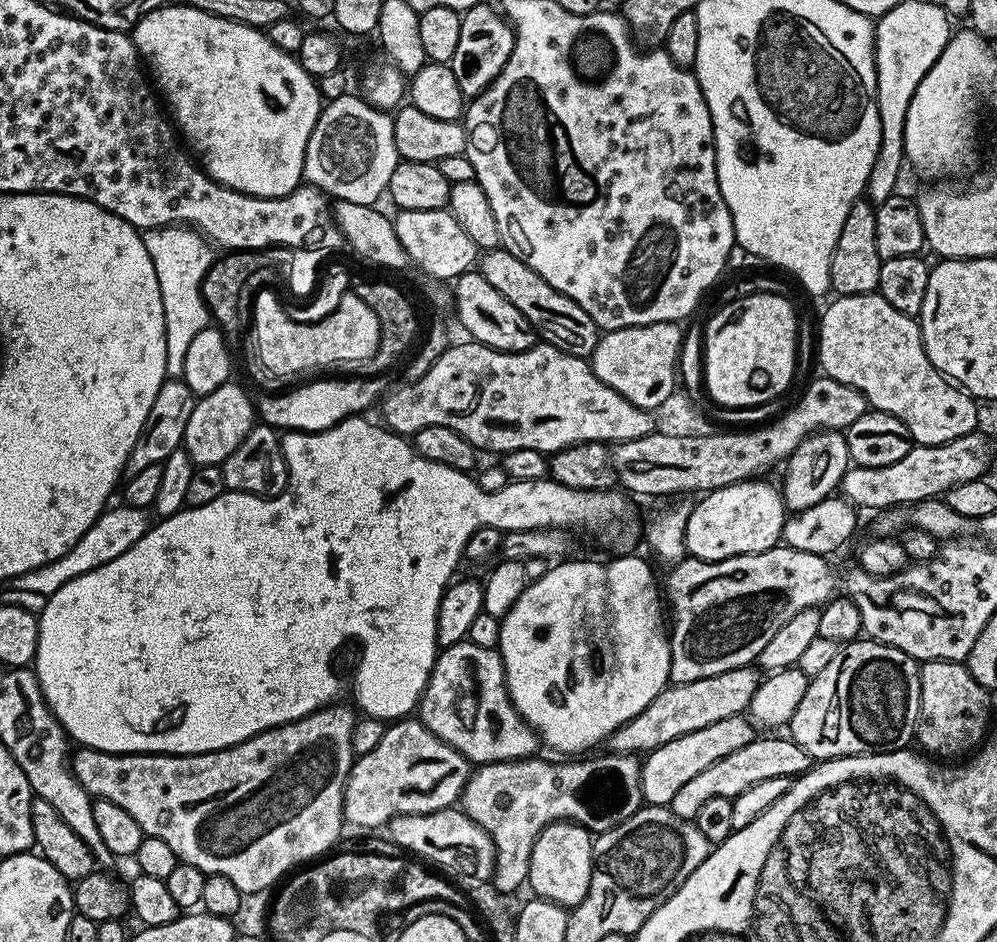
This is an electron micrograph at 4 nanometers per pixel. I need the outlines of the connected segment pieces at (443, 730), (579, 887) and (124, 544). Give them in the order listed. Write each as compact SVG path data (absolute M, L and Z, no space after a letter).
M465 642L443 649L437 655L436 665L432 667L424 693L420 695L418 719L434 735L442 738L442 742L458 750L476 766L503 760L526 760L537 755L538 737L512 705L508 688L504 684L504 663L496 648L483 648Z
M557 822L548 825L534 842L534 854L530 854L530 870L527 887L533 888L535 895L542 900L564 905L571 910L586 898L586 890L592 877L593 833L581 824Z
M121 503L119 507L105 508L94 526L90 526L90 530L86 530L86 534L82 534L82 538L78 538L78 542L74 542L74 546L66 550L66 554L62 554L62 558L54 558L54 562L38 566L38 570L26 570L26 574L16 576L10 581L11 587L16 587L20 592L29 592L32 596L47 598L62 590L66 582L90 570L98 570L98 566L106 566L106 562L114 562L118 554L126 554L126 550L130 550L130 546L134 546L134 542L138 542L138 538L148 532L150 519L148 520L149 513L143 508L135 508L126 503Z

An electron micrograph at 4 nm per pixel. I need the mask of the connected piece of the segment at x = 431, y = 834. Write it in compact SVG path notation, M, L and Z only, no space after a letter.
M459 807L443 808L430 814L395 816L386 828L387 831L392 831L393 842L398 847L405 848L400 850L421 861L433 860L434 863L457 872L462 879L472 880L471 882L488 882L493 879L496 851L492 839L486 834L486 830L482 830L482 826L475 824Z

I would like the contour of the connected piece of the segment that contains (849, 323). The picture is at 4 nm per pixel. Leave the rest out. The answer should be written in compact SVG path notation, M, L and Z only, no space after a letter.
M876 292L836 296L833 301L820 320L820 364L824 367L823 375L846 386L854 386L854 390L862 393L875 411L897 416L910 430L916 444L945 444L977 431L977 401L932 365L924 349L920 325L913 317L894 310L894 306L890 306L890 302Z

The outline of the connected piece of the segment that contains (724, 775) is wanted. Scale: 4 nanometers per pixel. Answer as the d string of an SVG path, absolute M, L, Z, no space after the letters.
M780 734L761 736L764 736L761 740L760 737L754 738L746 746L742 746L742 750L734 750L734 754L726 754L726 758L706 766L702 774L694 774L694 778L690 778L690 782L686 782L686 786L681 786L678 794L674 794L670 805L672 812L681 816L683 820L692 820L698 814L698 810L702 810L704 803L710 802L710 798L731 798L754 786L754 782L779 776L795 778L812 767L813 757L790 738L784 737L783 740Z

